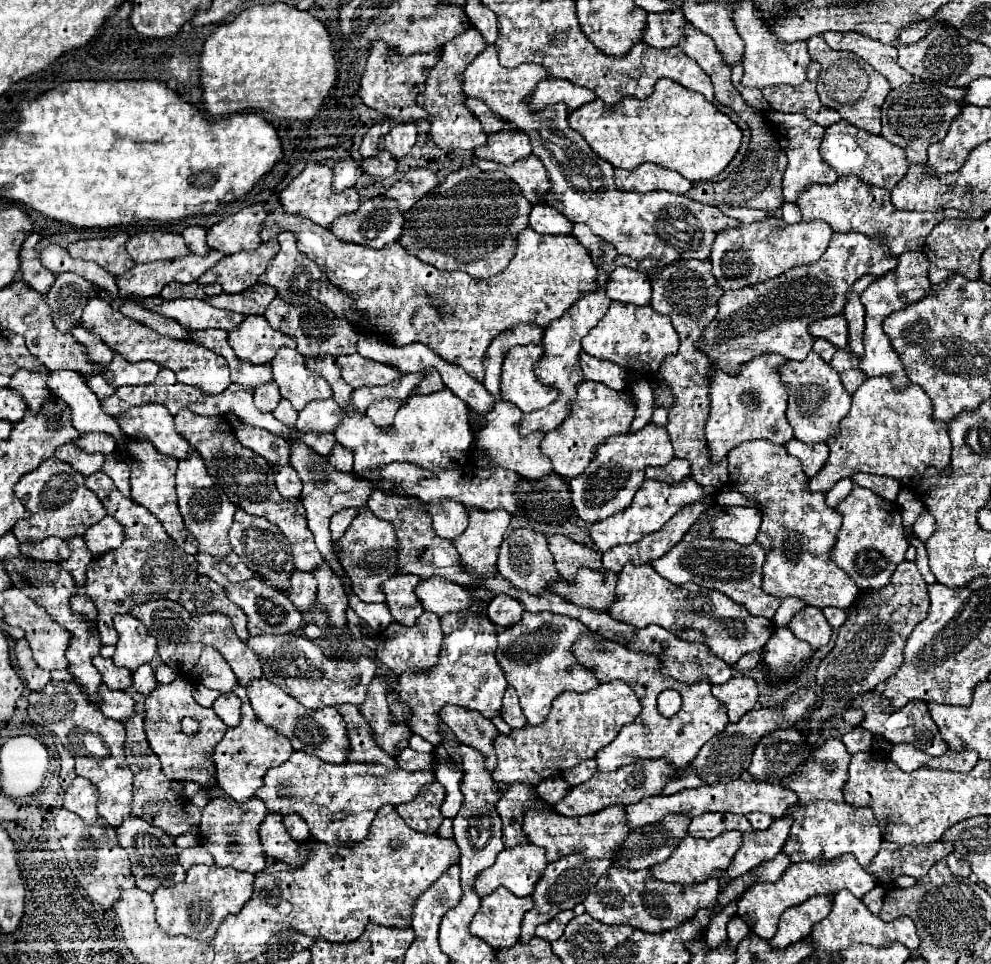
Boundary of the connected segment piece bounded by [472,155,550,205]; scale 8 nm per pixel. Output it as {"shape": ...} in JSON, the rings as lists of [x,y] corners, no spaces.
{"shape":[[[528,155],[524,159],[518,159],[512,165],[502,165],[502,163],[494,163],[494,161],[478,159],[478,157],[472,157],[472,161],[482,171],[504,171],[510,179],[514,179],[520,185],[522,195],[532,205],[538,205],[538,203],[546,201],[550,181],[546,177],[546,169],[544,169],[542,161],[536,155]]]}

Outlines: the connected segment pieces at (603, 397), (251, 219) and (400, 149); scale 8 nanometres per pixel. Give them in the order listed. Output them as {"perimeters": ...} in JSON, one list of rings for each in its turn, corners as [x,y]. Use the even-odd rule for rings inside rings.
{"perimeters":[[[[582,381],[578,385],[578,397],[572,403],[570,417],[554,431],[544,435],[544,441],[540,443],[542,455],[546,455],[552,461],[552,469],[556,473],[562,473],[566,479],[578,477],[582,469],[594,459],[594,447],[612,435],[628,433],[630,423],[634,419],[634,405],[626,405],[626,397],[622,393],[606,389],[606,385],[598,385],[594,381]]],[[[252,205],[242,209],[236,215],[226,217],[218,225],[208,229],[206,243],[210,249],[218,249],[222,253],[238,253],[238,251],[254,251],[260,247],[258,229],[266,219],[266,211],[262,205]]],[[[414,123],[396,125],[396,127],[392,127],[392,131],[386,137],[382,137],[378,149],[388,149],[390,153],[394,153],[394,157],[402,159],[414,147],[416,135],[418,135],[418,129],[416,129]]]]}

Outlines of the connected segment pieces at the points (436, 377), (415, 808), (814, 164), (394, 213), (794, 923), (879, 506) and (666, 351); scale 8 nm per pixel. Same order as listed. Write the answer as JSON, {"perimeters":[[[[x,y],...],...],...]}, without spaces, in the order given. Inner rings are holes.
{"perimeters":[[[[428,369],[428,371],[424,373],[424,377],[422,377],[422,383],[414,389],[414,393],[422,393],[422,395],[426,395],[426,393],[440,391],[442,387],[444,387],[444,383],[442,383],[440,373],[438,373],[436,369]]],[[[434,781],[432,785],[426,785],[426,789],[414,801],[398,805],[396,811],[406,821],[406,825],[412,827],[414,831],[420,831],[426,835],[436,835],[444,821],[444,817],[440,813],[444,795],[446,795],[444,787],[438,781]]],[[[768,111],[764,113],[766,121],[772,123],[772,131],[776,133],[786,157],[788,157],[788,167],[784,171],[782,177],[782,193],[784,193],[784,201],[796,203],[800,189],[806,189],[814,183],[834,183],[838,179],[836,171],[832,167],[826,165],[826,161],[820,155],[820,145],[822,145],[822,137],[824,137],[824,127],[816,125],[814,121],[798,115],[798,113],[778,113],[778,111]]],[[[372,197],[360,207],[346,217],[338,217],[334,225],[330,225],[330,231],[340,239],[340,241],[350,241],[356,245],[366,245],[372,249],[382,249],[388,243],[394,243],[398,239],[398,233],[402,233],[402,213],[398,213],[398,205],[394,201],[384,199],[384,197]]],[[[814,895],[798,907],[790,907],[782,913],[778,933],[768,943],[774,947],[788,947],[796,941],[810,937],[812,927],[820,923],[832,909],[834,897],[832,895]]],[[[852,485],[850,495],[836,509],[842,515],[842,527],[838,529],[838,541],[830,551],[830,559],[854,579],[858,589],[882,589],[890,583],[896,565],[904,561],[908,549],[902,529],[902,509],[860,485]]],[[[612,301],[606,315],[582,339],[584,353],[602,361],[612,361],[622,369],[626,369],[628,373],[638,373],[638,371],[656,373],[660,363],[668,355],[678,353],[678,345],[680,345],[680,339],[670,323],[670,317],[654,313],[650,305],[638,307],[638,305],[620,303],[620,301]]]]}

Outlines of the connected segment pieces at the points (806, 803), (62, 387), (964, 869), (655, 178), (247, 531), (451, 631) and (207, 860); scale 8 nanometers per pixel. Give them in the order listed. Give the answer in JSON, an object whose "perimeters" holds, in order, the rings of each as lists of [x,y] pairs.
{"perimeters":[[[[826,739],[822,745],[814,747],[814,753],[806,763],[798,765],[792,777],[786,777],[780,783],[784,789],[790,789],[798,795],[798,803],[786,811],[786,815],[792,815],[794,823],[782,849],[792,863],[834,859],[844,853],[852,853],[856,861],[868,869],[874,853],[878,853],[882,835],[874,813],[870,809],[854,809],[852,805],[844,803],[843,788],[851,757],[840,739]]],[[[58,371],[48,377],[50,393],[64,399],[72,409],[72,425],[80,433],[106,431],[118,441],[122,439],[122,429],[114,417],[100,409],[100,401],[88,391],[88,385],[74,371]]],[[[954,853],[946,855],[946,861],[948,861],[950,871],[952,871],[954,875],[960,875],[960,877],[968,877],[968,875],[970,875],[970,863],[968,863],[968,861],[960,861]]],[[[640,165],[638,169],[624,171],[614,169],[614,183],[620,191],[636,191],[636,193],[648,193],[648,191],[670,191],[684,195],[686,189],[690,189],[690,181],[684,177],[678,177],[678,173],[668,169],[658,169],[658,165]]],[[[238,509],[234,525],[228,533],[228,539],[230,539],[232,551],[242,559],[242,563],[246,567],[250,567],[250,569],[254,569],[254,573],[260,573],[262,577],[266,577],[266,581],[270,581],[282,593],[292,591],[292,583],[290,583],[290,575],[294,571],[292,549],[276,525],[270,525],[262,517],[250,517],[246,511]]],[[[470,585],[472,603],[462,613],[448,613],[440,617],[444,641],[440,649],[440,659],[428,671],[406,671],[396,677],[396,693],[398,699],[410,707],[410,721],[408,727],[414,735],[424,737],[434,747],[442,745],[442,729],[440,729],[440,711],[444,705],[458,705],[466,709],[480,711],[486,719],[492,719],[500,713],[502,697],[506,691],[506,679],[498,669],[496,653],[496,627],[488,621],[488,617],[480,615],[482,607],[490,603],[494,597],[482,585]]],[[[200,844],[182,849],[182,853],[178,855],[178,861],[180,861],[180,865],[188,871],[192,865],[200,865],[200,863],[212,865],[212,863],[214,863],[214,857],[206,851],[206,848],[202,844]]]]}

